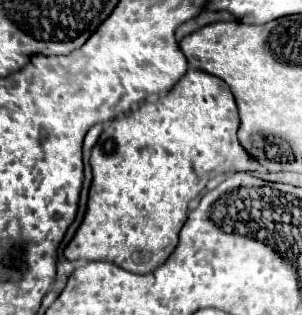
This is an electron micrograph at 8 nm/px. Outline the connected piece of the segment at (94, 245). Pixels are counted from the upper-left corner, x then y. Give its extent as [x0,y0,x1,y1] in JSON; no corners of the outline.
[65,70,267,274]

